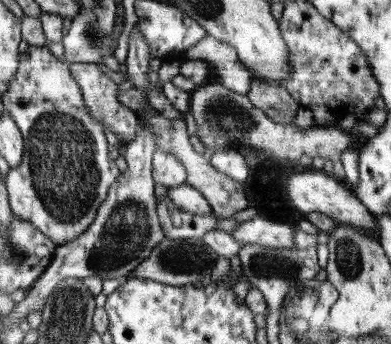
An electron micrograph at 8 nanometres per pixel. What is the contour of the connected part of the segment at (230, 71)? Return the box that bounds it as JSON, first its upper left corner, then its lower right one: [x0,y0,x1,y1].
[184,34,253,95]

